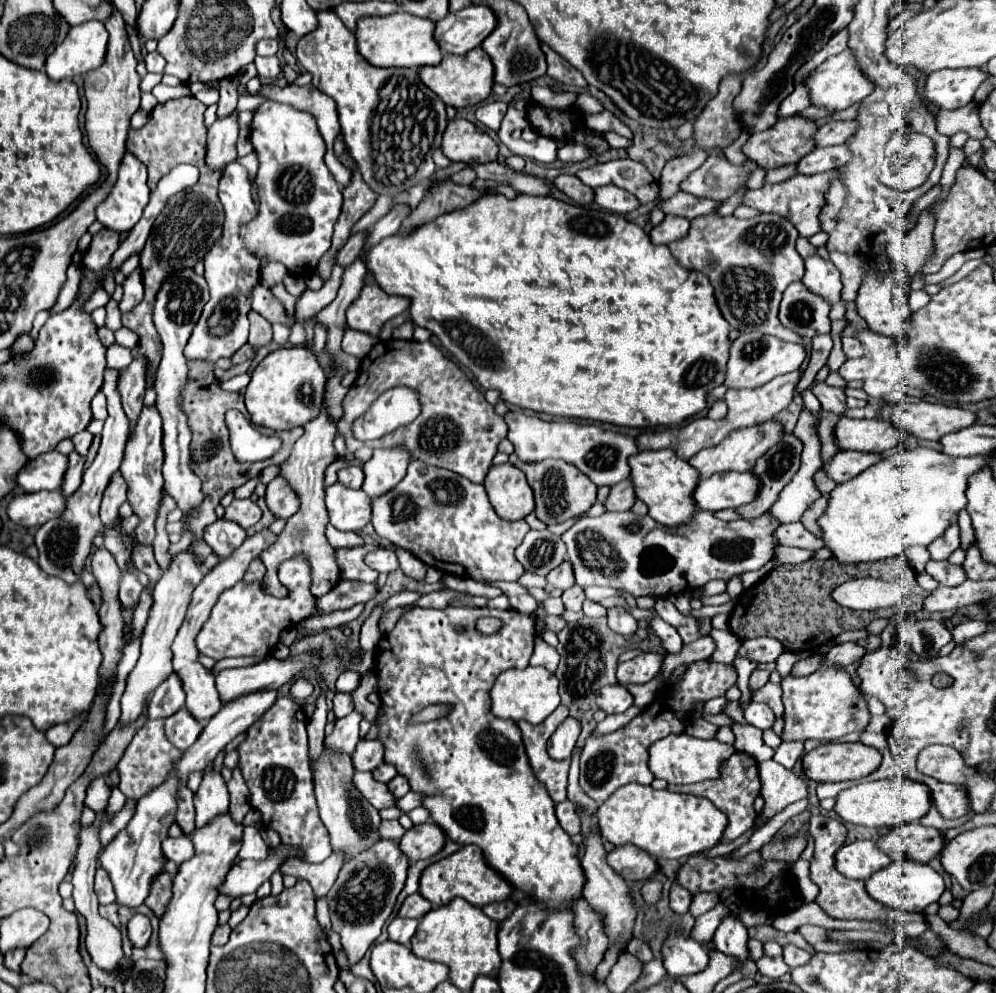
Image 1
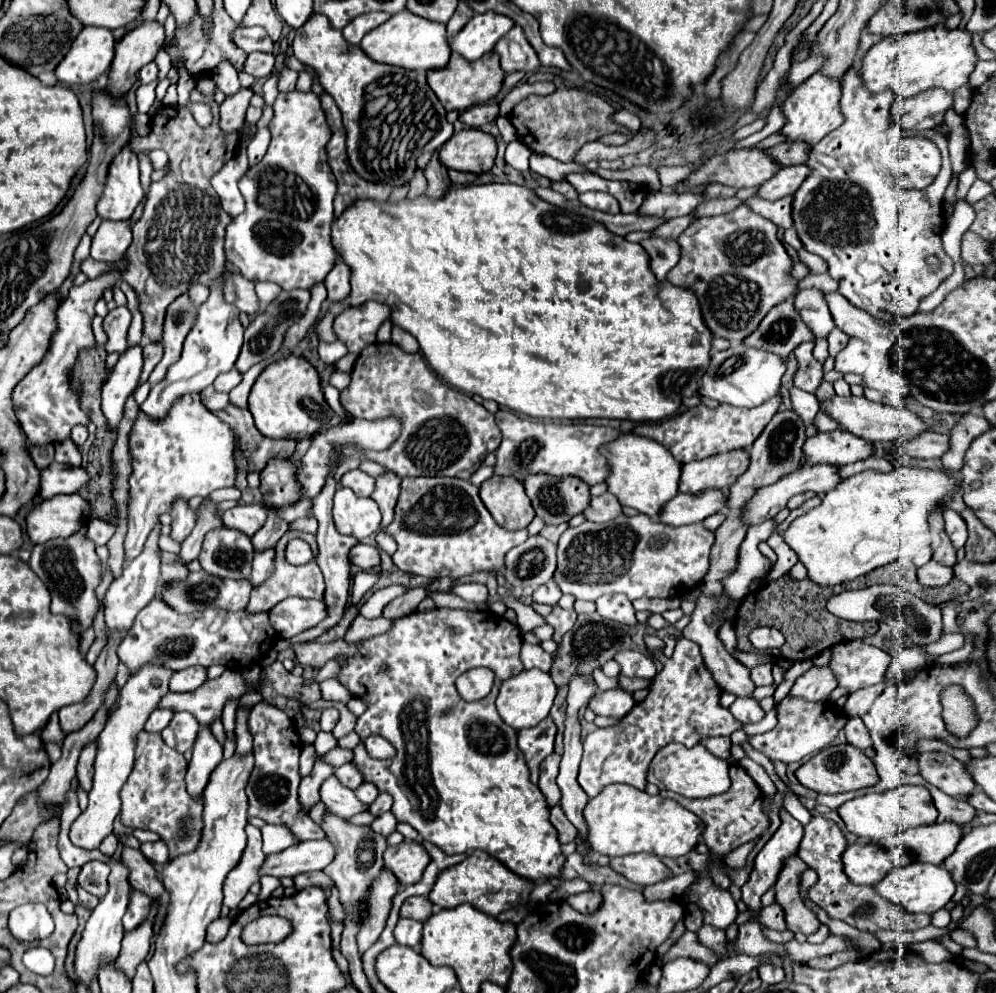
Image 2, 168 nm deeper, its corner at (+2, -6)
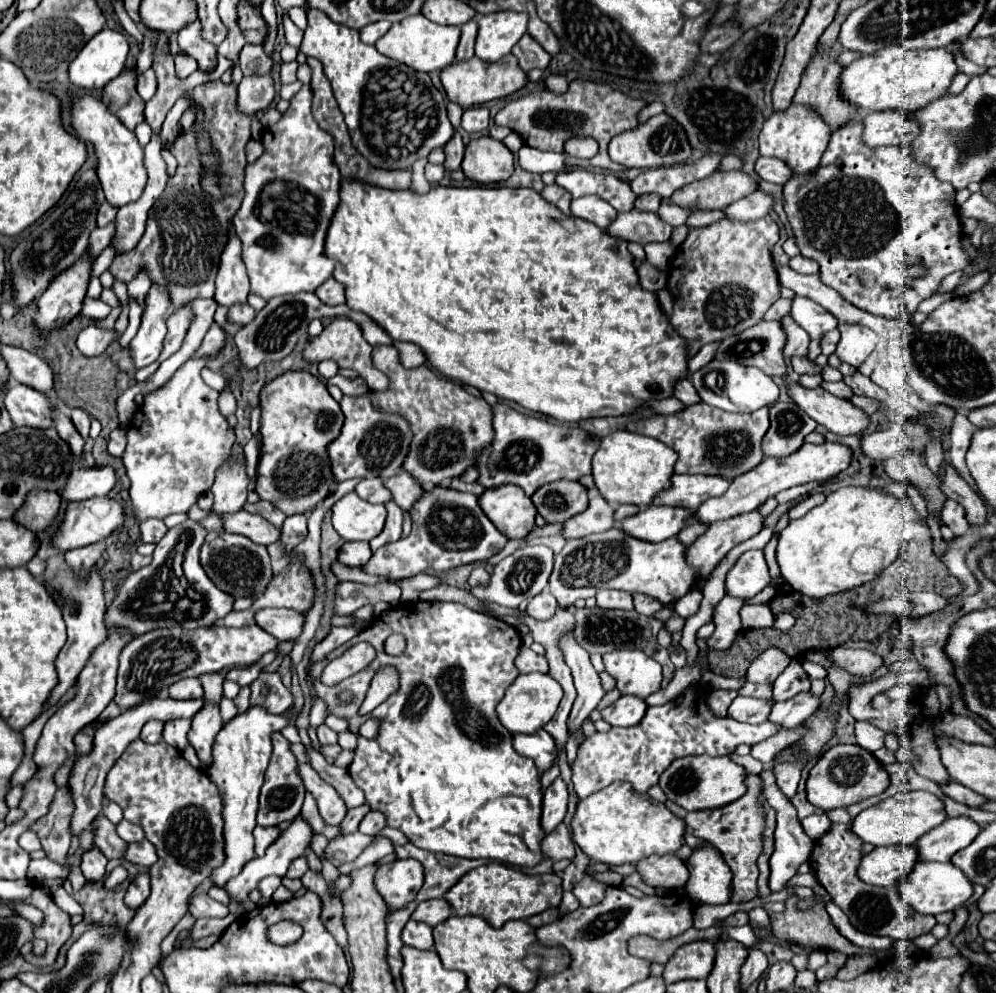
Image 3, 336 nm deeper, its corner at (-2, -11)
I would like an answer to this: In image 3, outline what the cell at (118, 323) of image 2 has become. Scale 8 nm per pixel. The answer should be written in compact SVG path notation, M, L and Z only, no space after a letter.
M88 325L84 331L80 331L76 339L76 347L84 357L98 357L106 351L112 339L116 339L116 331L104 331L94 325Z

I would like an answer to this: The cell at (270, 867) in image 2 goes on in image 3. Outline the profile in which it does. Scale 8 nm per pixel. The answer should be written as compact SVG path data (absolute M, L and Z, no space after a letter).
M350 833L344 837L336 837L330 841L326 849L326 857L338 867L342 863L354 861L370 843L374 843L374 835L364 835L364 833Z

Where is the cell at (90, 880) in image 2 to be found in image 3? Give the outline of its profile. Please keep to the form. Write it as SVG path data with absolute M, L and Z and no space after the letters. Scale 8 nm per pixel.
M94 847L94 849L88 849L86 853L82 853L80 869L88 881L100 881L104 877L106 863L108 863L108 859L102 857L102 853L98 853L98 847Z

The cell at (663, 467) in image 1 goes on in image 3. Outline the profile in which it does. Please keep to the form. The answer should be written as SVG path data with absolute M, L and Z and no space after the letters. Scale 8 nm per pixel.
M614 431L600 439L600 445L592 457L592 477L598 491L610 505L632 503L648 507L662 489L670 487L674 463L676 451L662 441L630 431Z

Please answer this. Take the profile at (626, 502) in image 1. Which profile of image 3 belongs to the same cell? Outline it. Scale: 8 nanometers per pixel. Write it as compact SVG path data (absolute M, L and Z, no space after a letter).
M600 495L590 499L590 505L586 511L570 517L562 523L560 535L564 539L578 539L592 533L602 533L614 527L614 507L606 503Z

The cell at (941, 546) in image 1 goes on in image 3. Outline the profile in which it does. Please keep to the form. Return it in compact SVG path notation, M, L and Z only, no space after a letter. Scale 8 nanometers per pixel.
M946 499L946 505L942 507L942 521L956 533L956 535L962 535L966 533L968 529L968 519L966 519L966 513L964 513L964 507L954 501L954 499Z

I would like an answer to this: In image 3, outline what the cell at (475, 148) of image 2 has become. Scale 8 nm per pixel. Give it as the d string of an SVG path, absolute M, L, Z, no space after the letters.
M480 137L468 143L462 171L476 183L500 183L514 173L514 155L502 141Z

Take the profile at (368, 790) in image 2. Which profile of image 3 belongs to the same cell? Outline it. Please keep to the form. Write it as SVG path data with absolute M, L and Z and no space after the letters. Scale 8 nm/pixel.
M360 805L360 807L356 807L356 809L348 809L348 813L346 813L344 821L340 823L340 831L338 831L338 835L354 833L354 831L358 829L358 825L360 825L362 817L364 817L368 811L370 811L370 807L368 807L368 805Z

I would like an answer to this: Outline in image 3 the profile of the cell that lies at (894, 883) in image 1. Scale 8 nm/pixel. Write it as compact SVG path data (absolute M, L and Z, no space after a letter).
M918 861L918 865L914 867L914 873L910 873L910 877L900 881L902 899L914 911L924 913L924 915L938 915L938 913L944 913L944 911L954 911L960 905L964 905L972 897L972 893L974 893L972 883L966 879L962 869L958 869L952 863L924 863L924 861Z

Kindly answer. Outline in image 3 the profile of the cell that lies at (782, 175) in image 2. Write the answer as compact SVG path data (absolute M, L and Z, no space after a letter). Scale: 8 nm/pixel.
M754 191L748 197L728 205L724 209L724 215L728 219L736 219L736 221L754 221L754 219L762 219L764 215L768 215L768 209L772 209L772 197L764 191Z

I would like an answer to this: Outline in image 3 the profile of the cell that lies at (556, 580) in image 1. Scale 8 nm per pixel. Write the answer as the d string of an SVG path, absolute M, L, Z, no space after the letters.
M544 591L540 593L538 597L534 597L528 607L526 607L526 613L538 621L546 621L550 619L554 613L556 613L556 599L552 593Z

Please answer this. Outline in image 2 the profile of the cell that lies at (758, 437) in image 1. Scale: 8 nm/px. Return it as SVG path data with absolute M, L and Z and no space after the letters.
M744 448L734 452L720 452L706 460L696 460L682 466L680 492L702 492L706 488L728 488L748 468L750 454Z

